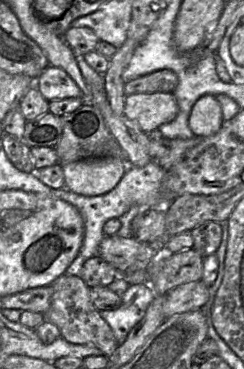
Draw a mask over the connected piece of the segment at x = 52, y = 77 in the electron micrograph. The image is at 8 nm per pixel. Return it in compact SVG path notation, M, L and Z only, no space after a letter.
M48 66L36 79L35 86L48 101L66 98L82 99L80 88L61 68Z

